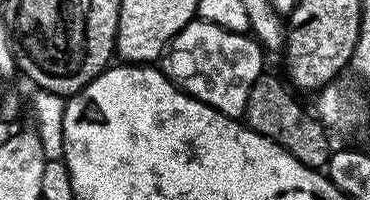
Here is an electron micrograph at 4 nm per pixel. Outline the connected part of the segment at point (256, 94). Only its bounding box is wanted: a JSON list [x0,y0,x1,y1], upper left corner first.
[243,73,331,168]

